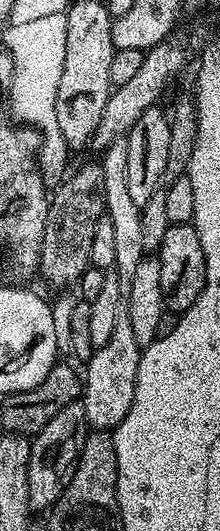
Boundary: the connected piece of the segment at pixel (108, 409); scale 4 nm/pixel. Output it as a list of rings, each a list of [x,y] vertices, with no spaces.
[[[121,313],[118,325],[114,325],[114,333],[106,345],[95,348],[86,361],[88,368],[82,371],[82,402],[86,409],[86,421],[89,428],[111,432],[119,423],[123,423],[127,415],[132,414],[134,393],[140,382],[140,342],[130,329],[130,317]]]

